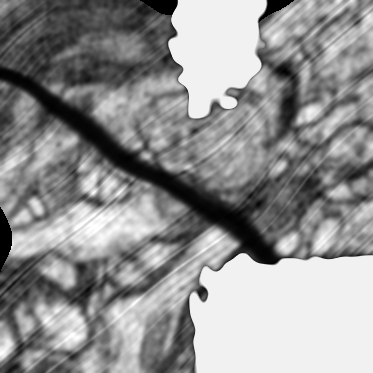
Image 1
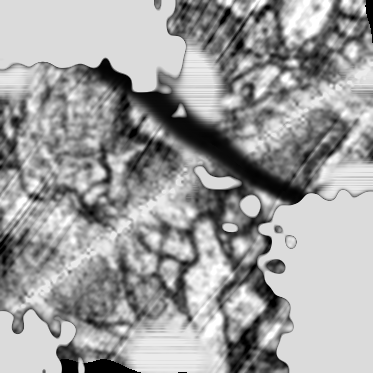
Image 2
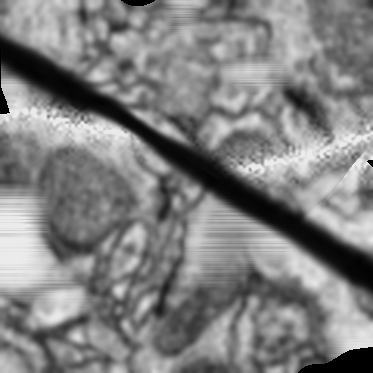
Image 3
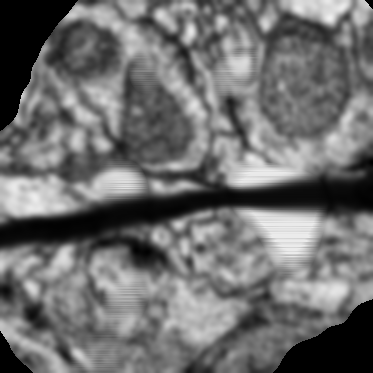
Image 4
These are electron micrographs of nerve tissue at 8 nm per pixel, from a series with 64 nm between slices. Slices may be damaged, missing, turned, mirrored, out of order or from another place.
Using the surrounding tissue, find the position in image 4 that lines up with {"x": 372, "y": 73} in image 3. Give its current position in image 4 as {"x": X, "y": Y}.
{"x": 111, "y": 345}

